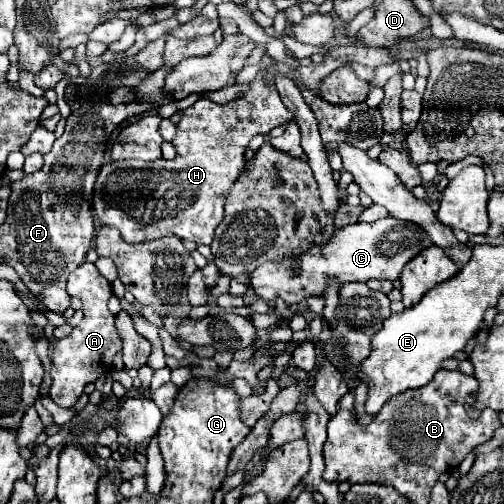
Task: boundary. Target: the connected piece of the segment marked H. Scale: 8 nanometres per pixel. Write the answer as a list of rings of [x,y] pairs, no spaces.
[[[268,53],[262,55],[260,59],[260,71],[258,75],[250,81],[250,87],[242,93],[242,97],[218,105],[208,99],[198,99],[190,109],[180,111],[180,123],[176,125],[176,137],[172,141],[176,149],[176,157],[172,161],[158,159],[152,163],[146,161],[112,161],[104,163],[96,187],[94,187],[94,213],[100,219],[102,225],[116,227],[126,243],[142,243],[142,241],[152,241],[164,235],[178,235],[186,241],[194,241],[198,245],[210,245],[214,237],[216,225],[224,219],[224,201],[240,173],[244,171],[246,159],[244,151],[250,143],[250,139],[258,133],[268,133],[274,127],[292,121],[292,111],[284,107],[280,95],[276,93],[274,83],[268,79],[268,69],[272,65],[272,59]]]

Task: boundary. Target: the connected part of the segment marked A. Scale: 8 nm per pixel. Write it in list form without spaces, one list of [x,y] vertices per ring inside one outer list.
[[[84,263],[70,273],[66,293],[82,301],[84,319],[72,329],[68,337],[58,339],[50,353],[52,387],[48,395],[60,407],[72,407],[88,383],[96,383],[102,373],[108,373],[112,369],[112,359],[122,349],[122,339],[114,325],[114,315],[106,307],[108,299],[112,297],[112,287],[100,275],[94,263]]]

